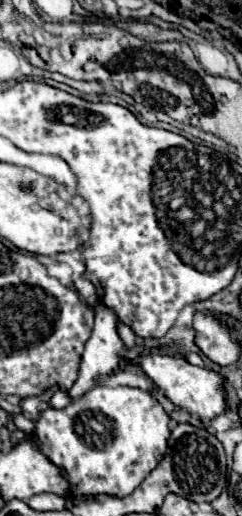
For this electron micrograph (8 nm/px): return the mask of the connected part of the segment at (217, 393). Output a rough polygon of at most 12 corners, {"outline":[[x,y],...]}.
{"outline":[[181,355],[137,365],[177,407],[201,419],[225,411],[223,377]]}

